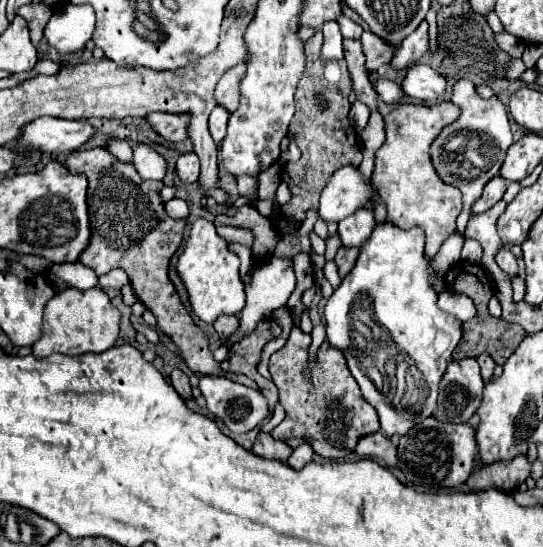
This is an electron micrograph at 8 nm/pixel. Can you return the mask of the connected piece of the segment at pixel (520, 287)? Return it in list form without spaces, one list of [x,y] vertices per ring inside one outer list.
[[[517,258],[517,263],[517,275],[511,279],[511,285],[513,285],[513,303],[519,303],[523,299],[523,293],[525,293],[525,263],[523,258]]]

